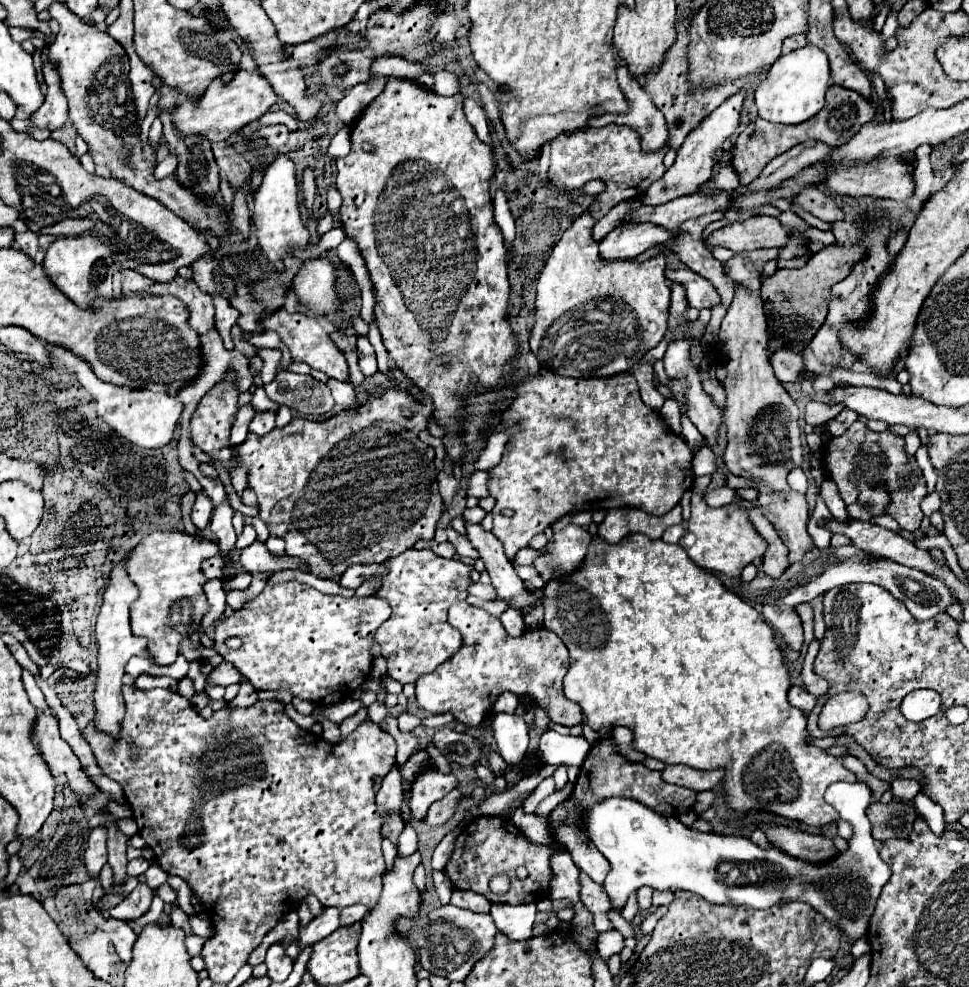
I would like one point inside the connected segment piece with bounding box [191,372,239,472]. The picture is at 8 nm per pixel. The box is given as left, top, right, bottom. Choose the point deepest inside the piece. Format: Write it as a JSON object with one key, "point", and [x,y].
{"point":[211,423]}

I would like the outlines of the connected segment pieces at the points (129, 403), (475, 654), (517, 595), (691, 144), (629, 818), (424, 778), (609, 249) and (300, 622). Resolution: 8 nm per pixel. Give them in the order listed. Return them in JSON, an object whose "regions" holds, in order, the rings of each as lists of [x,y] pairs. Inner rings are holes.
{"regions":[[[[53,346],[55,356],[63,362],[63,366],[73,372],[79,382],[93,394],[95,404],[97,404],[97,412],[99,416],[123,438],[127,438],[129,442],[133,442],[135,446],[141,448],[163,448],[173,440],[173,432],[177,428],[177,422],[181,418],[183,412],[183,402],[179,402],[175,396],[171,396],[169,392],[151,392],[151,390],[133,390],[133,388],[125,388],[125,386],[113,386],[113,384],[105,384],[101,382],[91,368],[87,366],[87,362],[83,362],[81,358],[75,358],[75,354],[67,352],[65,348],[57,348]]],[[[465,600],[449,608],[449,624],[461,632],[463,644],[447,662],[439,664],[433,672],[423,674],[415,682],[415,696],[423,710],[431,714],[449,712],[457,722],[479,726],[485,720],[485,714],[493,710],[497,698],[503,692],[511,692],[519,700],[531,700],[535,706],[543,708],[547,716],[561,726],[571,728],[583,724],[579,706],[569,702],[563,694],[563,678],[569,670],[569,652],[555,632],[539,626],[513,638],[505,632],[499,618]]],[[[465,522],[467,528],[467,538],[471,540],[473,548],[479,552],[479,558],[485,562],[485,568],[491,576],[493,586],[497,588],[497,594],[507,600],[509,606],[527,612],[535,604],[535,594],[525,590],[523,580],[517,576],[515,568],[507,560],[501,542],[491,534],[481,528],[481,524],[471,524]]],[[[739,92],[731,98],[727,98],[717,110],[713,110],[709,114],[709,118],[705,118],[705,122],[701,122],[701,126],[697,126],[697,130],[693,130],[693,134],[689,134],[685,138],[685,144],[677,152],[675,164],[665,172],[665,176],[661,180],[653,182],[653,186],[641,196],[643,204],[665,204],[665,202],[681,198],[681,196],[691,196],[699,190],[701,184],[705,184],[711,178],[711,170],[715,164],[713,154],[739,126],[739,112],[741,112],[743,100],[745,100],[745,92]]],[[[835,782],[825,792],[825,802],[835,806],[835,810],[841,814],[841,820],[847,820],[853,824],[853,838],[849,840],[849,850],[839,854],[833,862],[825,862],[823,866],[805,864],[797,858],[789,858],[785,852],[777,848],[763,850],[755,846],[747,838],[735,838],[735,836],[719,836],[719,834],[703,834],[697,830],[687,828],[677,818],[665,818],[659,816],[655,810],[647,808],[645,804],[631,800],[631,798],[605,798],[603,802],[593,804],[587,810],[587,836],[597,846],[597,850],[611,862],[611,872],[607,874],[603,882],[603,890],[611,900],[613,908],[623,910],[627,904],[627,896],[641,886],[651,886],[655,890],[689,890],[695,894],[701,894],[705,900],[713,904],[727,904],[727,906],[749,906],[749,908],[765,908],[773,906],[779,900],[801,900],[811,904],[819,914],[829,918],[835,926],[839,926],[851,942],[859,940],[867,934],[869,918],[873,914],[875,902],[883,890],[883,886],[891,878],[891,868],[881,860],[877,842],[871,836],[871,824],[865,816],[865,808],[871,804],[871,792],[863,782],[847,784],[847,782]],[[749,868],[755,868],[757,882],[745,884],[745,874]]],[[[427,768],[411,784],[411,812],[415,820],[425,820],[427,810],[433,802],[457,788],[457,778],[449,772],[443,774],[437,768]]],[[[621,224],[599,242],[599,256],[607,262],[631,260],[647,248],[671,242],[671,234],[655,224]]],[[[289,580],[265,586],[263,592],[215,624],[215,650],[259,690],[291,690],[297,698],[331,706],[349,698],[369,678],[375,630],[389,618],[391,606],[379,596],[325,596]],[[239,636],[243,646],[229,650],[225,640]]]]}

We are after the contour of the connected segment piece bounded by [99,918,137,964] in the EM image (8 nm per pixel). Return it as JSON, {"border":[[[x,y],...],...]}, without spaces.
{"border":[[[107,918],[103,924],[99,924],[99,930],[107,932],[119,958],[129,964],[131,962],[131,950],[133,950],[133,944],[137,940],[137,934],[135,930],[127,924],[127,922],[121,922],[121,920],[113,920],[113,918]]]}

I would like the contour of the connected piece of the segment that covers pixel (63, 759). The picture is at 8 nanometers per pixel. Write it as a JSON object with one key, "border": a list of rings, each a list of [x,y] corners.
{"border":[[[41,714],[35,722],[33,734],[35,734],[35,742],[39,744],[39,750],[45,758],[45,762],[49,764],[53,776],[63,772],[63,774],[67,774],[71,790],[77,796],[89,794],[89,790],[93,790],[93,782],[83,774],[79,758],[73,754],[71,746],[59,736],[57,718]]]}

